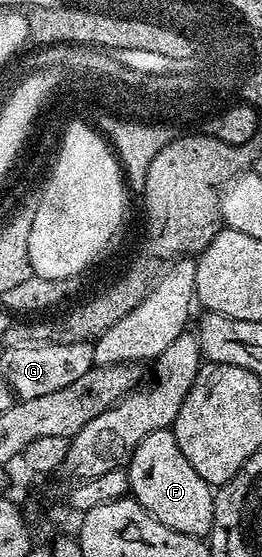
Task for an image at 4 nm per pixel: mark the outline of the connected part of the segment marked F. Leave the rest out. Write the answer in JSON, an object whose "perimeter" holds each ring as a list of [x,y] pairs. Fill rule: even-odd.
{"perimeter":[[[173,430],[148,433],[148,437],[144,437],[131,453],[125,470],[130,482],[130,495],[156,521],[176,533],[209,536],[214,520],[214,491],[202,480],[200,473],[188,465],[188,457],[180,453]]]}

